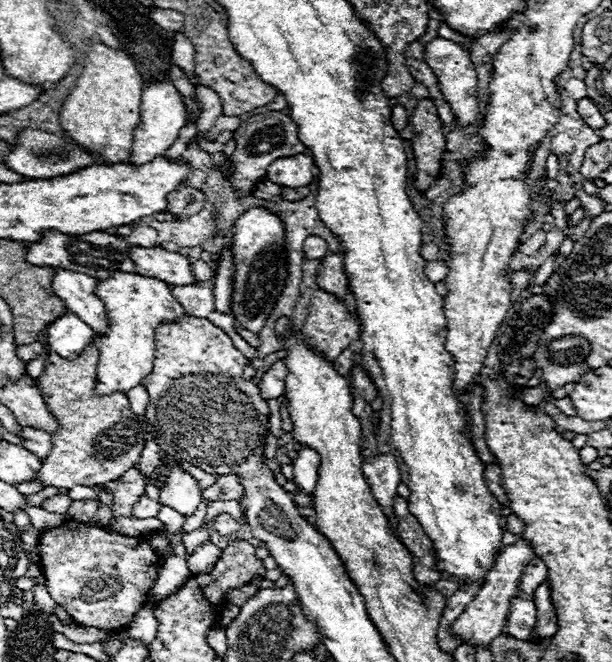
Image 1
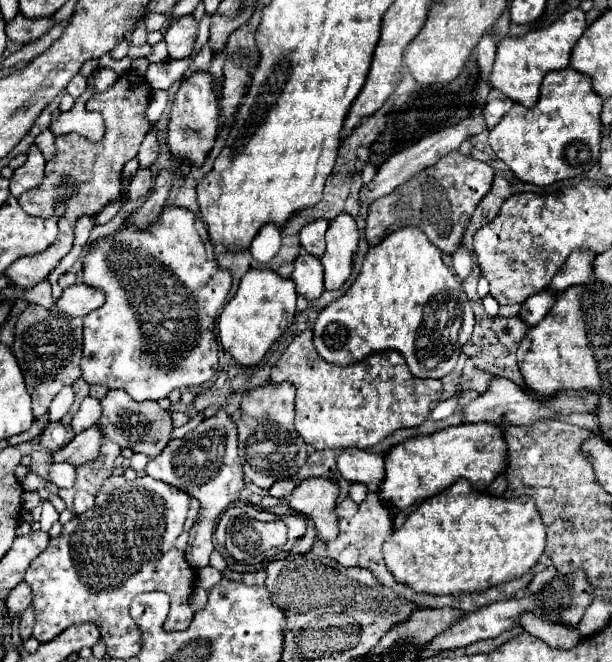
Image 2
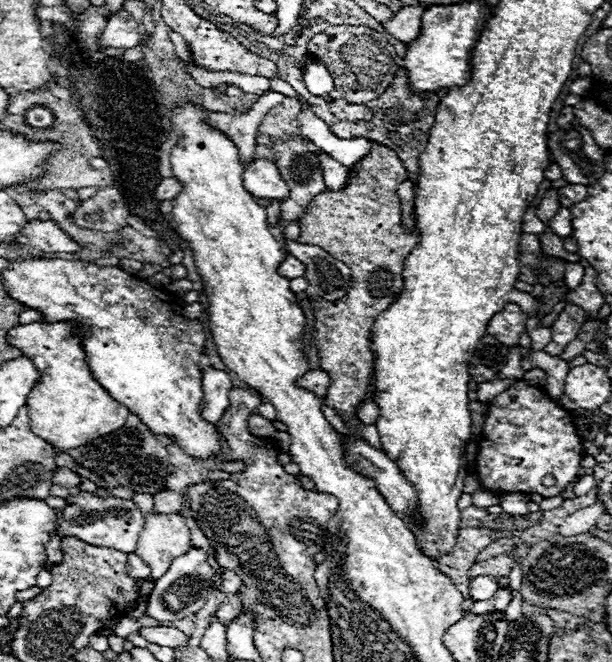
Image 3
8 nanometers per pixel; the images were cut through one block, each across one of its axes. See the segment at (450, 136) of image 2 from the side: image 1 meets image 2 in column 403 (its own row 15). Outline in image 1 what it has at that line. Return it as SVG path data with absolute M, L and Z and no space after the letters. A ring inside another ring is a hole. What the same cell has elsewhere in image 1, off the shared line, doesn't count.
M152 10L150 18L168 34L178 34L184 26L184 14L176 12L176 10Z

